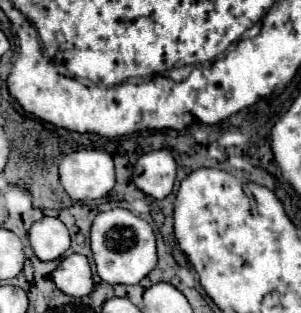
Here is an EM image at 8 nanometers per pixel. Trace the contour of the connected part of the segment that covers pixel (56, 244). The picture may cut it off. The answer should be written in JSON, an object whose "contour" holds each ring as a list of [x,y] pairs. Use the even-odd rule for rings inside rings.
{"contour":[[[43,217],[29,229],[29,241],[41,261],[53,261],[69,249],[69,231],[57,217]]]}

